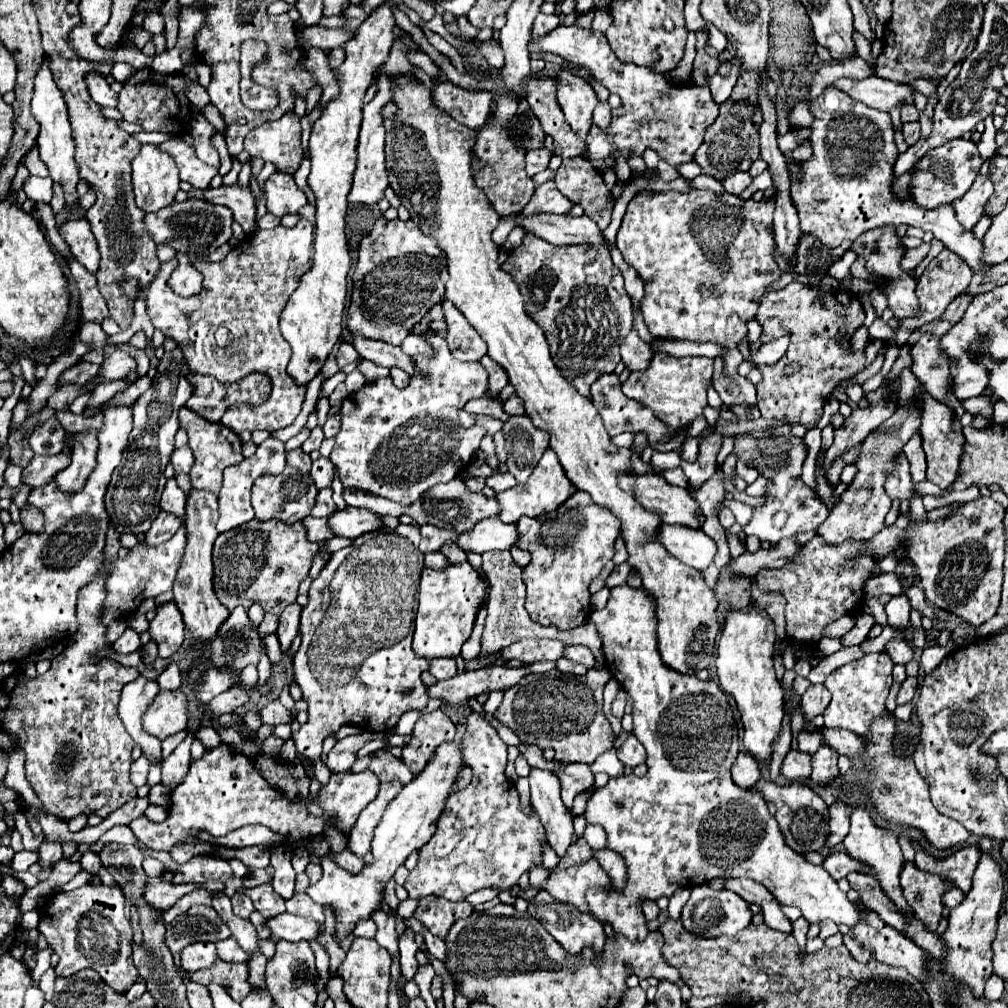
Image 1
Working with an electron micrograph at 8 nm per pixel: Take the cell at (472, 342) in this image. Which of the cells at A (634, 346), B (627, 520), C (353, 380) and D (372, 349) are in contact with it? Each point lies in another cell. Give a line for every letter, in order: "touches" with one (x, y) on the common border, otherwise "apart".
A: apart
B: touches (468, 322)
C: apart
D: apart

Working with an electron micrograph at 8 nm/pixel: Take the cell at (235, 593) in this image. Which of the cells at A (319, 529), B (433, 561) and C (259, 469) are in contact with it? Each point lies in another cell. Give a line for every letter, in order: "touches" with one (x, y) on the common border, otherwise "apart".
A: touches (307, 534)
B: apart
C: touches (237, 526)

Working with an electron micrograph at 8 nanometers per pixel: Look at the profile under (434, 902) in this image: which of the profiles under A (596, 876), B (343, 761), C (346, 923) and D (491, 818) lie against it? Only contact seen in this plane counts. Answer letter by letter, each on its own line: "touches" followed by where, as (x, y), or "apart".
A: apart
B: apart
C: apart
D: touches (442, 897)

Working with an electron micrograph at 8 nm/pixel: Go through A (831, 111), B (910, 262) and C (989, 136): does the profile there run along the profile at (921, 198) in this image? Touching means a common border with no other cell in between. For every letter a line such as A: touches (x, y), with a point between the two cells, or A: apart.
A: touches (927, 208)
B: apart
C: touches (979, 153)

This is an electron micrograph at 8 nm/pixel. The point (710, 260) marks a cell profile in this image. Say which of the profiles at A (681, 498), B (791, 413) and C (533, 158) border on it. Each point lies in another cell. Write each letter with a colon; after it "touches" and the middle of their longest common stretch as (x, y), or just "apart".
A: apart
B: touches (759, 302)
C: apart

